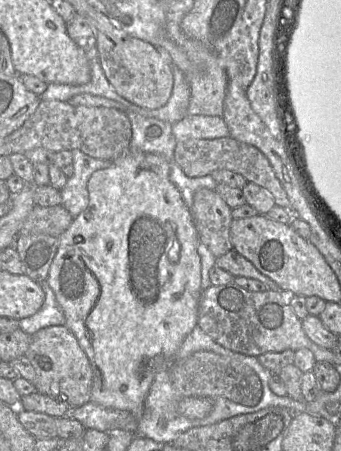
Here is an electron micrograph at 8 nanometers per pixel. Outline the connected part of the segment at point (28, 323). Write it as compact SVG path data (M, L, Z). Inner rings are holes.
M47 281L40 283L45 293L45 300L41 308L32 316L19 320L19 329L26 334L33 335L39 330L65 324L65 316L60 308L53 290Z

